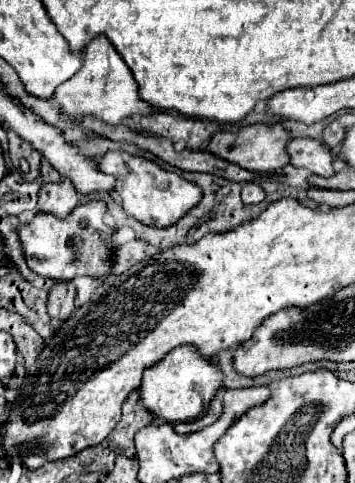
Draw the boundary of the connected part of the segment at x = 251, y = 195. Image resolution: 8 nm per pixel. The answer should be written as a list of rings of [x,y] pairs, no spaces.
[[[258,182],[242,184],[242,200],[244,200],[244,204],[260,204],[264,198],[266,198],[266,194],[260,188]]]

